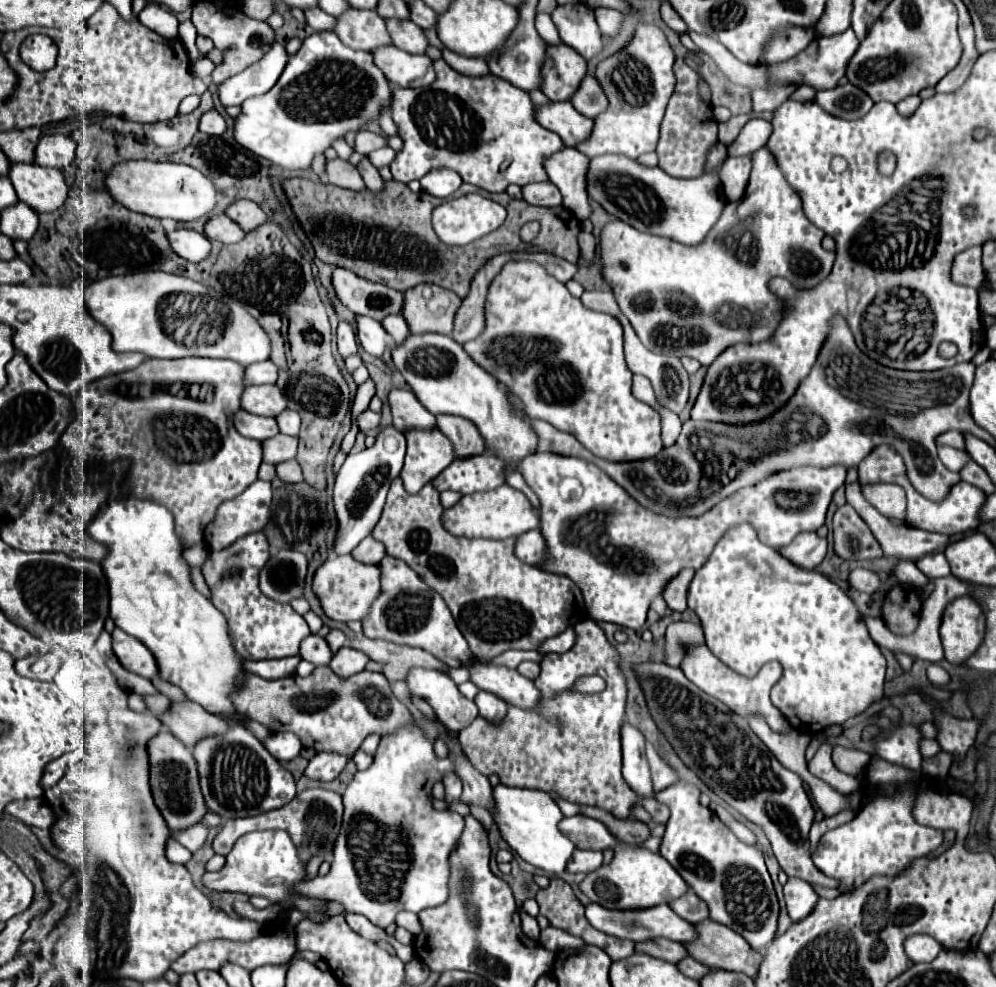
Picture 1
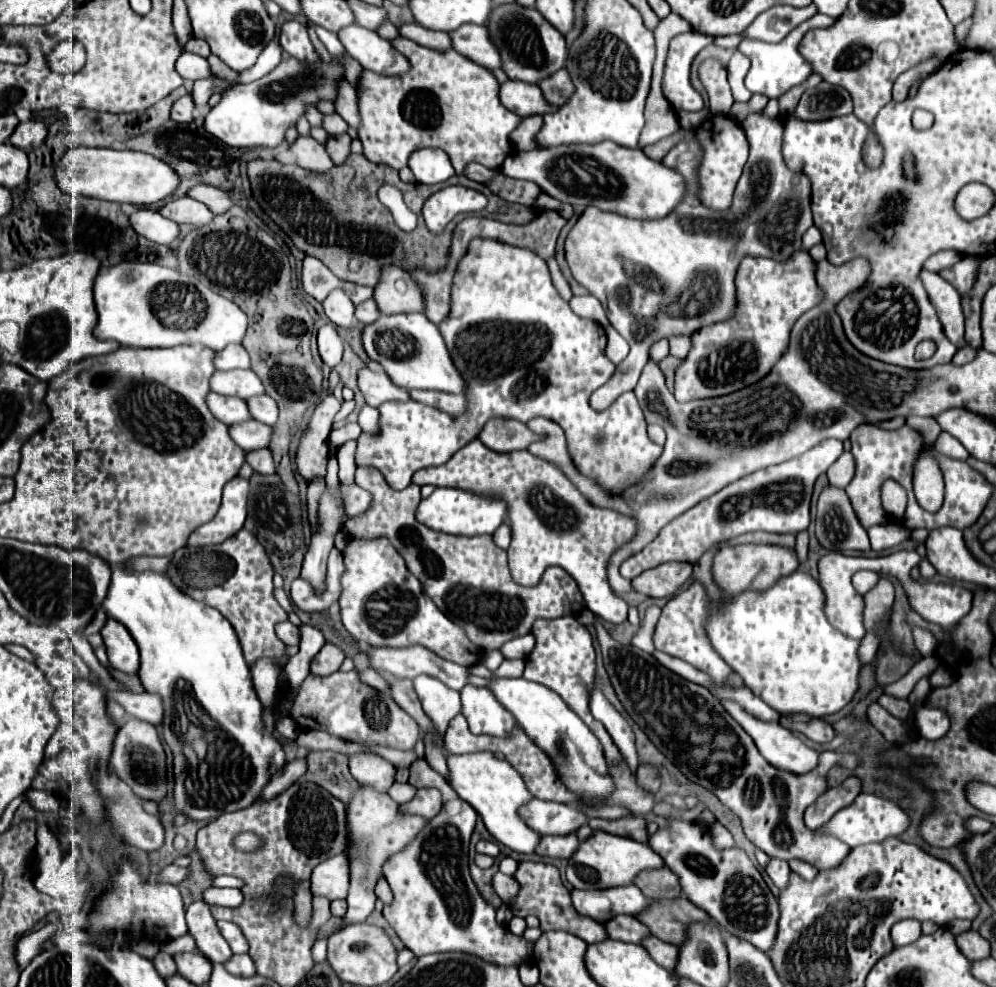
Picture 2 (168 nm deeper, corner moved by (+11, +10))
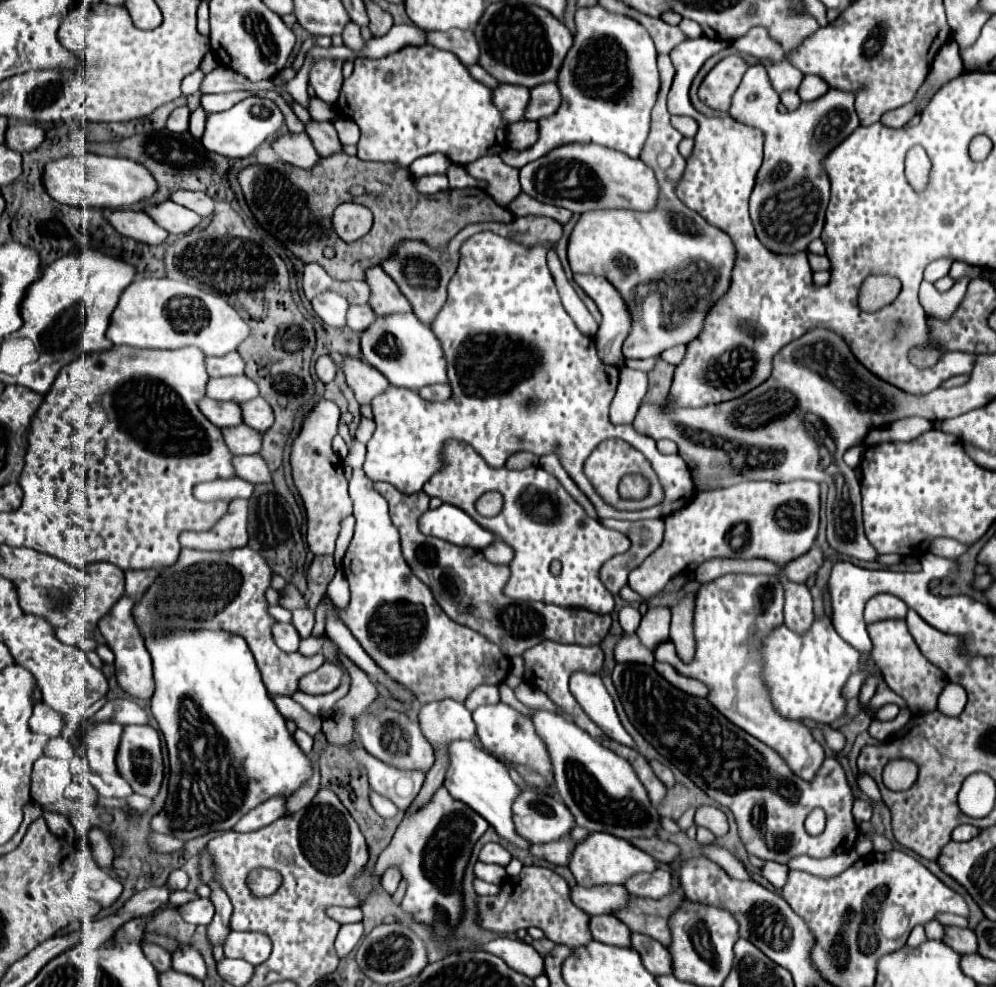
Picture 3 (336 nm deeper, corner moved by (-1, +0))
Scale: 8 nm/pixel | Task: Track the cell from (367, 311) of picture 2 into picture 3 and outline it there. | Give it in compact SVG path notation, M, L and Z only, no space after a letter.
M351 306L349 314L347 314L347 326L363 332L369 328L369 324L375 322L375 312L371 312L371 306Z

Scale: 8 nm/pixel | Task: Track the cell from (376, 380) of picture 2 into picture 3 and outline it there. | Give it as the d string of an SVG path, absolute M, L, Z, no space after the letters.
M347 358L343 370L345 370L347 384L353 388L359 404L371 406L373 398L383 394L391 386L389 380L379 370L375 370L373 366L365 364L359 358Z

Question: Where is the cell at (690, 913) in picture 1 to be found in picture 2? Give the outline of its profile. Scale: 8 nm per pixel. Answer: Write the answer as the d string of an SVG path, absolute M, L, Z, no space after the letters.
M661 866L659 870L639 872L635 878L635 886L651 900L681 896L681 886L667 866Z

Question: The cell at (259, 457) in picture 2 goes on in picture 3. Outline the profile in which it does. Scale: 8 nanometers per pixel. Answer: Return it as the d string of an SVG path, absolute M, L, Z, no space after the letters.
M255 454L255 456L235 456L235 470L237 476L259 484L259 482L271 482L271 470L267 468L267 462Z

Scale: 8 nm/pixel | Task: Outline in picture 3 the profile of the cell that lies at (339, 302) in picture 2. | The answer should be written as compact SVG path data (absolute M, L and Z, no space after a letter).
M323 292L311 304L313 304L315 314L325 324L335 326L335 328L343 328L347 324L347 308L349 308L349 302L343 296L339 296L337 292Z

